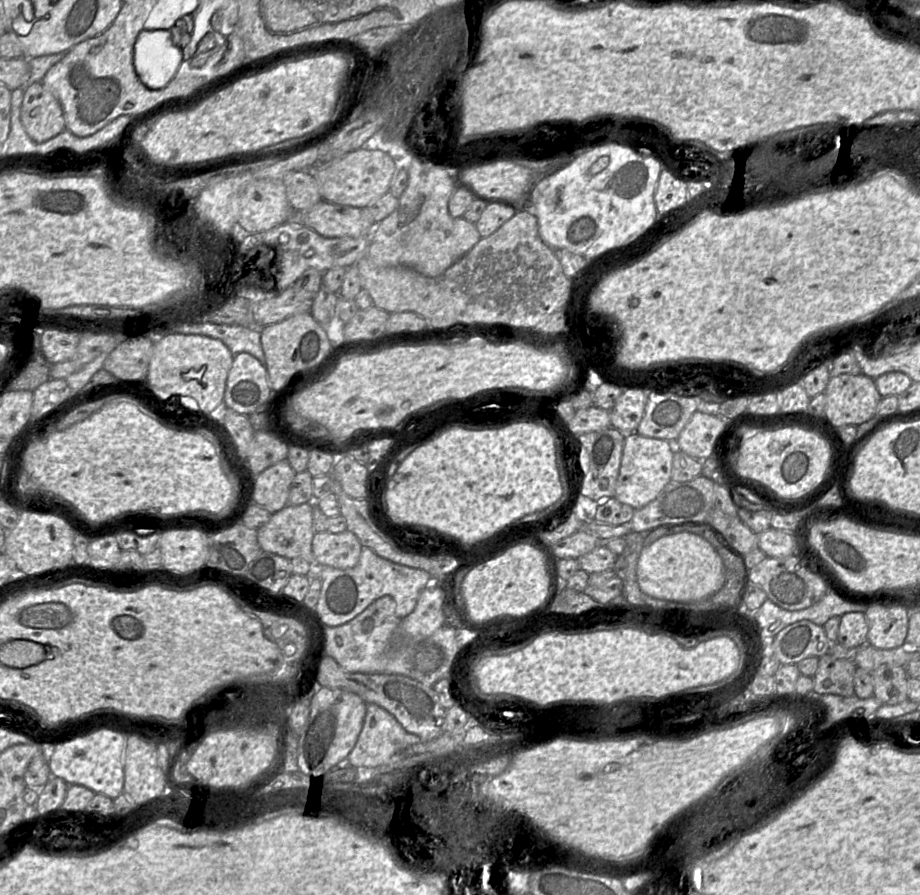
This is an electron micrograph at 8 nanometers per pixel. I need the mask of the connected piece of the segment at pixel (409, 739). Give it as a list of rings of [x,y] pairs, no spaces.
[[[367,704],[362,730],[346,760],[353,767],[376,767],[384,764],[397,752],[420,742],[422,740],[419,736],[405,730],[387,710],[377,704]]]

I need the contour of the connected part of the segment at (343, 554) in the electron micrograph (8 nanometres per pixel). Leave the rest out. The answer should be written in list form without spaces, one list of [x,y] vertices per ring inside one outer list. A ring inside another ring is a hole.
[[[328,531],[314,534],[312,552],[322,566],[349,569],[356,566],[362,551],[358,538],[350,531],[333,534]]]

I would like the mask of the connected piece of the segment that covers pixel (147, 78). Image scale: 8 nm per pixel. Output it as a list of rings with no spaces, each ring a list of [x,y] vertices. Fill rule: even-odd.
[[[141,30],[134,43],[133,58],[141,83],[150,90],[164,88],[182,62],[183,48],[183,40],[177,42],[173,31]]]

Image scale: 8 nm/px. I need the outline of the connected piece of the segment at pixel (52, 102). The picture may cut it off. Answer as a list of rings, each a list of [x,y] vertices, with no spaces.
[[[41,82],[25,89],[20,117],[26,134],[36,143],[46,142],[65,130],[59,102]]]

